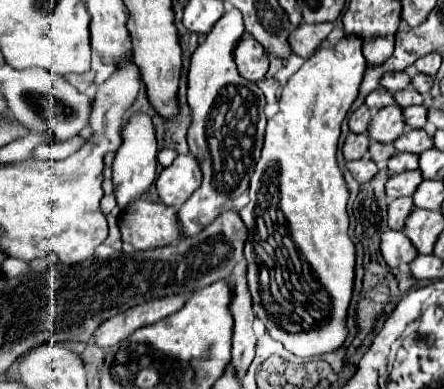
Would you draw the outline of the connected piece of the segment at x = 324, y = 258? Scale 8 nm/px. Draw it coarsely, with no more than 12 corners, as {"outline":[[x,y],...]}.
{"outline":[[361,36],[287,80],[241,218],[257,316],[297,356],[347,336],[335,152]]}

